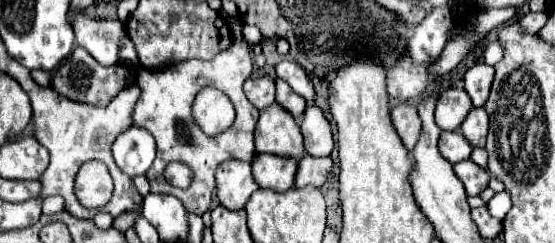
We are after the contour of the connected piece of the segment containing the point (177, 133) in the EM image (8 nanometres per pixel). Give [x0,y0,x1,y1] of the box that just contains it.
[134,19,258,215]

